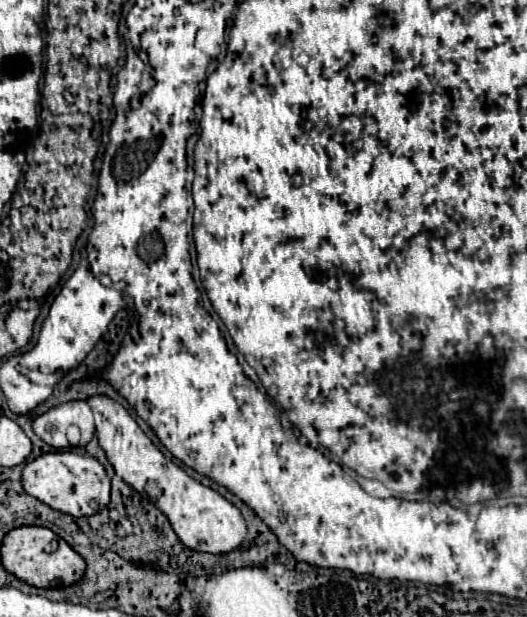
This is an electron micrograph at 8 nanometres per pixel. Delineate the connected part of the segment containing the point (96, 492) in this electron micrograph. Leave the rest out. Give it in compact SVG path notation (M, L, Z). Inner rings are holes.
M61 451L61 453L44 453L31 463L27 463L23 469L23 489L29 495L43 501L45 505L49 505L51 509L57 509L73 517L85 517L93 515L97 509L109 503L111 479L107 477L105 467L95 457ZM91 501L97 501L99 507L91 507Z

